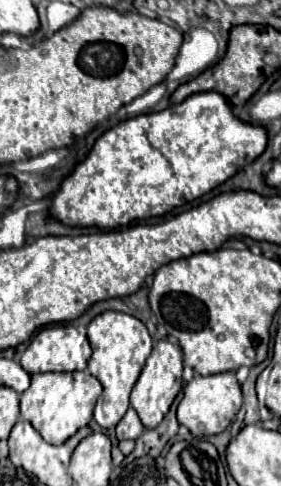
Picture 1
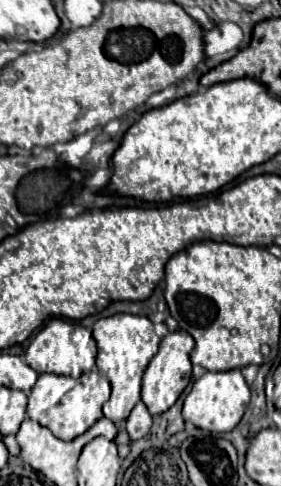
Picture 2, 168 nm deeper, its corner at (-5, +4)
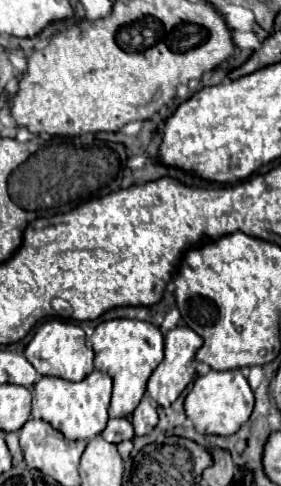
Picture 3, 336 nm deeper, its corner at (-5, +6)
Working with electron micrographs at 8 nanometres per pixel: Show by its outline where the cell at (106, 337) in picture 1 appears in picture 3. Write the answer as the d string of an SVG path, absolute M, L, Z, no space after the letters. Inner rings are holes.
M110 319L110 321L102 321L94 329L86 345L92 351L94 349L100 371L110 375L114 381L112 403L108 409L110 417L130 417L146 391L146 381L150 373L156 369L156 365L164 357L162 331L156 325L148 321L140 321L140 319Z

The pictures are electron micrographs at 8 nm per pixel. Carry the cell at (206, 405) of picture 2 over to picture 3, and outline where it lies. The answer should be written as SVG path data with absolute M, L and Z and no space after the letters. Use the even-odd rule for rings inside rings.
M240 369L232 371L210 371L204 377L196 377L190 393L186 395L184 409L186 417L194 423L198 433L208 435L234 435L242 423L248 421L254 407L254 393L240 373Z

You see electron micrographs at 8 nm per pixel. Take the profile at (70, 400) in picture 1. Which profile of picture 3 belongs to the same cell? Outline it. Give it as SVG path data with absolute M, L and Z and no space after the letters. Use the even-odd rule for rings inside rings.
M92 371L78 383L64 381L60 377L42 377L34 385L32 417L50 423L66 439L86 439L88 441L106 427L110 393L112 393L112 379L102 371Z

